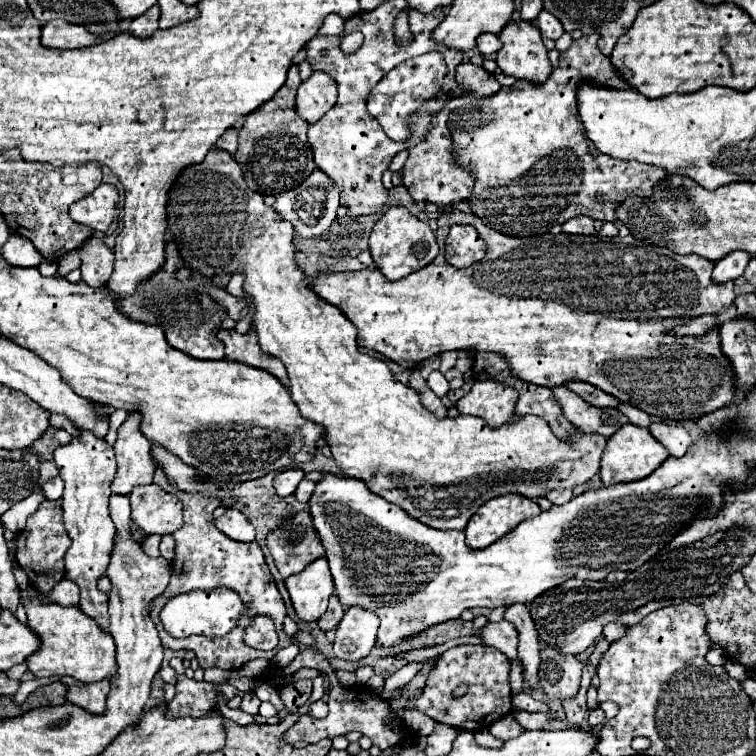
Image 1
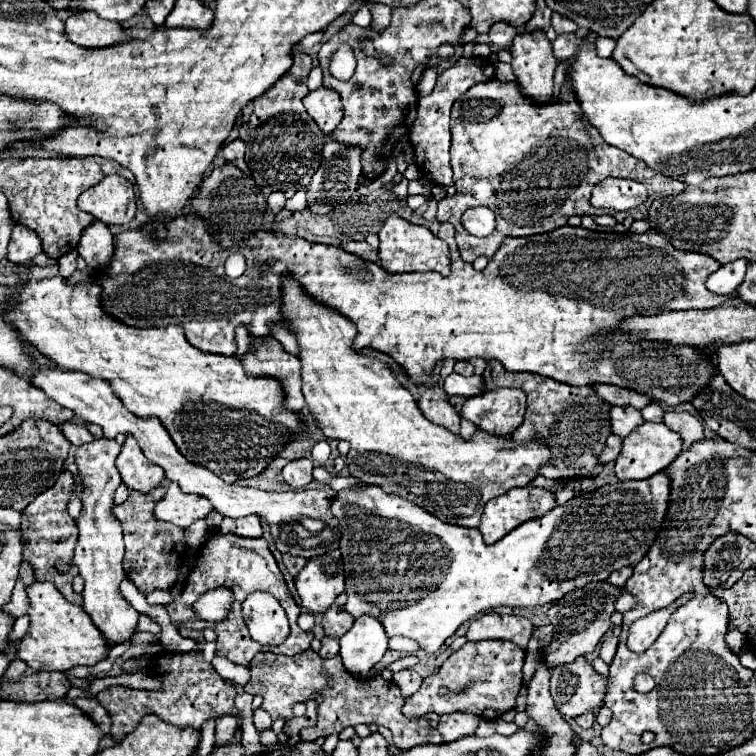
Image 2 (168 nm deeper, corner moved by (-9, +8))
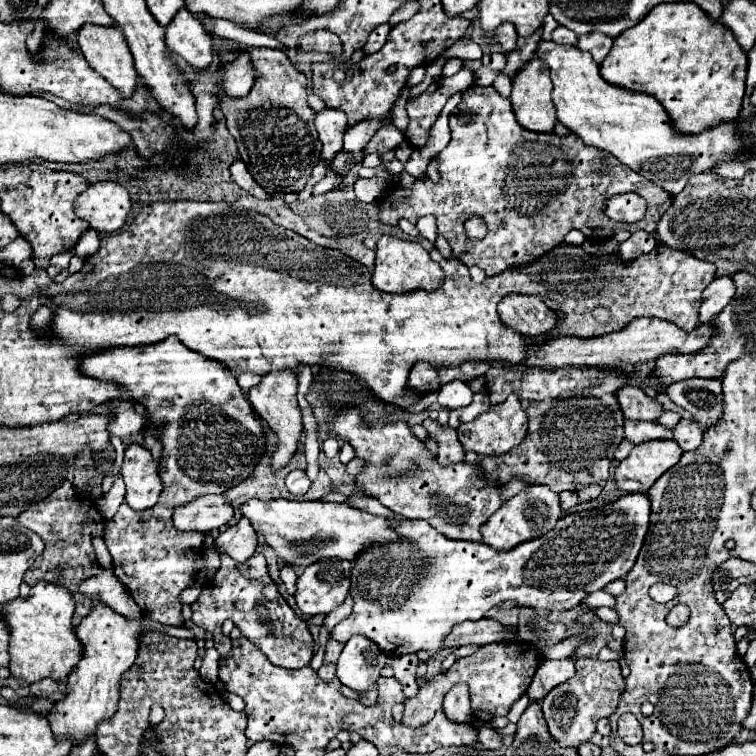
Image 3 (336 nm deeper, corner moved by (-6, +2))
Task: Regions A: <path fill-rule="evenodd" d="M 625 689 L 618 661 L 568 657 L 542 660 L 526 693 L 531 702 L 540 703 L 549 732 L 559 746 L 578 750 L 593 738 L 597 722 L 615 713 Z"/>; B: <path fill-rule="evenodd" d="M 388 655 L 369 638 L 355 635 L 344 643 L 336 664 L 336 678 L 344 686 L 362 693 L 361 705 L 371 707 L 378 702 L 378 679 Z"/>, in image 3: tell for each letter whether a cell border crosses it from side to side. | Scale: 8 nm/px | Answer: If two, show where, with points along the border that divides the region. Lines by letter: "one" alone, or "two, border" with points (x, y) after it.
A: two, border (575, 658), (573, 660), (575, 672), (567, 681), (563, 681), (551, 689), (540, 703)
B: one

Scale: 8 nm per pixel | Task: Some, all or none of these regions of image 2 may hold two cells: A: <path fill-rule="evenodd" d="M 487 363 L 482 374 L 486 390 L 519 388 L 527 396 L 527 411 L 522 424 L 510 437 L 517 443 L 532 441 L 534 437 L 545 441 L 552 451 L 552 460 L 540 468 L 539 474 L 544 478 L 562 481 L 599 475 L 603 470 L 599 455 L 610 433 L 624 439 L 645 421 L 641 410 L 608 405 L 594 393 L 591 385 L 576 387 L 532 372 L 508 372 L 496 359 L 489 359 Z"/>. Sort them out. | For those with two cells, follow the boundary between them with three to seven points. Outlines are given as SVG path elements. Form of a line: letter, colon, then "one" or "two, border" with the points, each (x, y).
A: two, border (611, 405), (608, 408), (611, 432)

